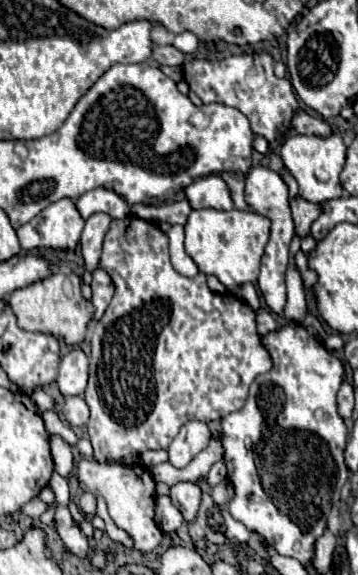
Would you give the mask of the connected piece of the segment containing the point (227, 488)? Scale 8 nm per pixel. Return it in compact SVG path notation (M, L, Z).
M221 481L211 491L211 497L213 497L213 501L217 505L227 505L233 499L233 495L235 495L235 489L233 489L233 485L229 481Z

